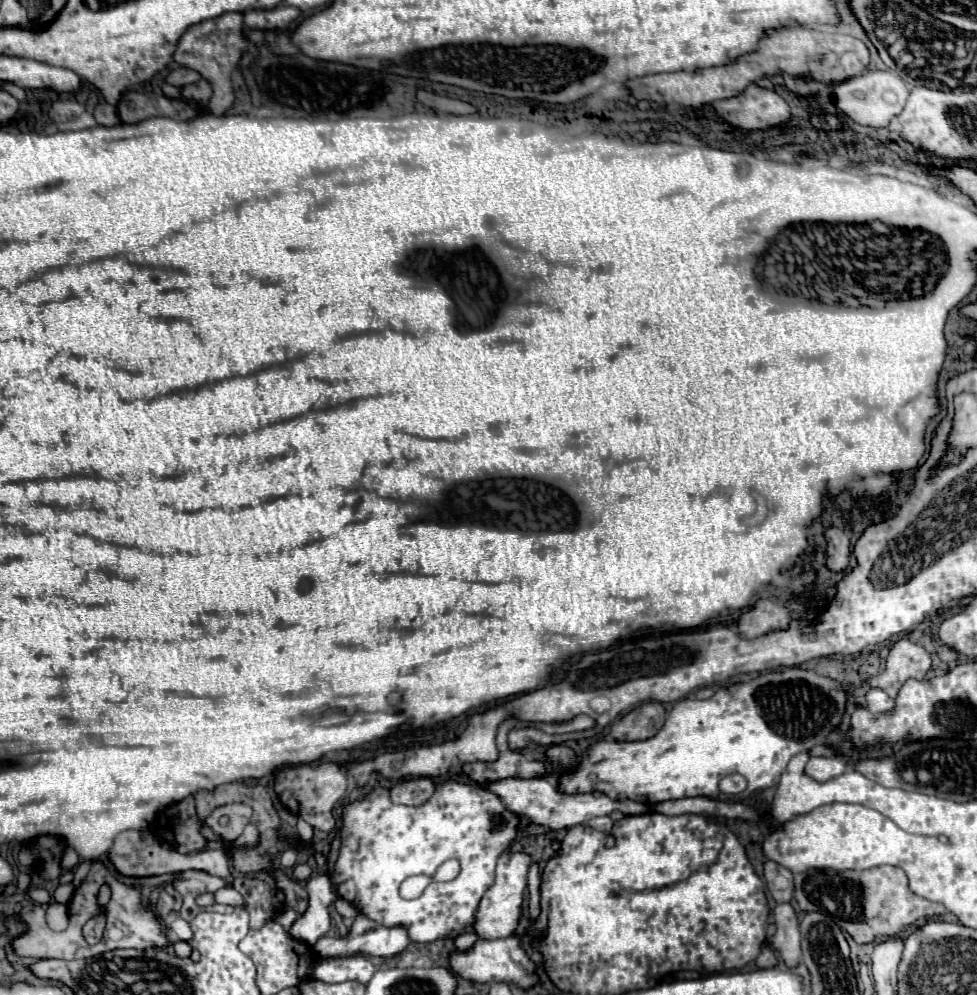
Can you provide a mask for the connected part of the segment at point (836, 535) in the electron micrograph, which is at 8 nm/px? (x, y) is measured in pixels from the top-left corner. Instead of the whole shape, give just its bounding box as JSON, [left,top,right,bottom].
[824,525,850,571]

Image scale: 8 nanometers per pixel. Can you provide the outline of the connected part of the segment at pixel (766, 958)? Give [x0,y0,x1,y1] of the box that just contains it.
[756,947,776,969]

